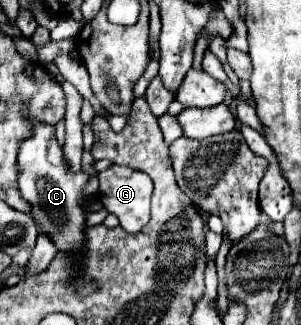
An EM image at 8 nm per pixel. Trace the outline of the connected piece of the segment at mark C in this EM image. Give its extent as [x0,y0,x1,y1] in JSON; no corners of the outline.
[18,125,88,249]

